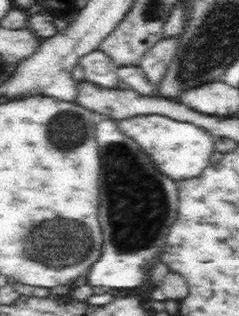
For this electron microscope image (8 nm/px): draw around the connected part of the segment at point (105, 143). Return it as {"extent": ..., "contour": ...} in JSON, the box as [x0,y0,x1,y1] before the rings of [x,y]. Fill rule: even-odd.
{"extent":[88,121,179,288],"contour":[[[100,121],[96,125],[100,162],[100,224],[104,230],[102,258],[88,272],[89,286],[128,288],[142,286],[144,275],[151,273],[165,248],[170,224],[176,220],[179,208],[178,188],[166,176],[160,176],[154,163],[143,156],[136,144],[120,133],[116,121]]]}

